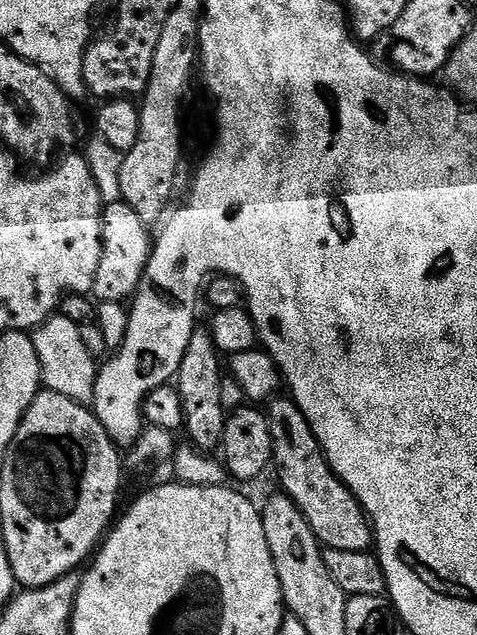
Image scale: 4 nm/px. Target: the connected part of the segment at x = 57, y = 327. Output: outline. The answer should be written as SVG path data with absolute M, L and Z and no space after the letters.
M52 315L44 325L34 330L33 340L42 384L57 391L57 395L65 395L65 399L73 399L90 406L95 399L97 359L91 354L89 347L85 347L79 327L78 321L62 315Z

